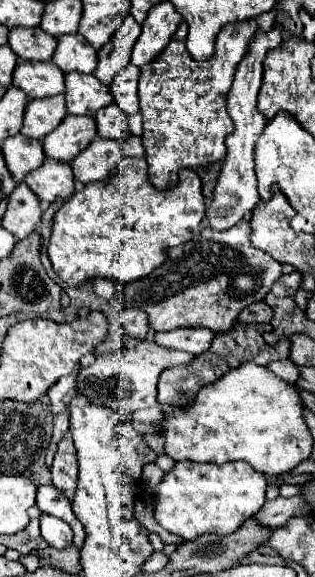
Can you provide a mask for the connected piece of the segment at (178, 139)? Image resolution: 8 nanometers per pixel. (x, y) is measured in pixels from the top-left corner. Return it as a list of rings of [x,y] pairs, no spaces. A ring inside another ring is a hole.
[[[255,20],[223,26],[217,36],[215,54],[209,60],[197,62],[185,48],[187,24],[181,22],[167,48],[141,68],[139,106],[143,116],[143,146],[149,164],[149,180],[157,190],[175,188],[181,168],[209,166],[225,156],[225,138],[233,132],[225,96],[231,88],[235,68],[257,30],[259,26]]]

